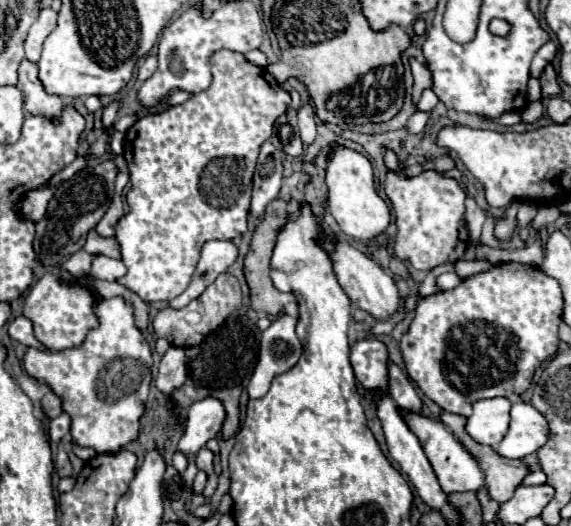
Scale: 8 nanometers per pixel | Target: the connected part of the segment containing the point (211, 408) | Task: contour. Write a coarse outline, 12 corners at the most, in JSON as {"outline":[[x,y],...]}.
{"outline":[[216,397],[196,401],[178,443],[190,461],[182,475],[190,491],[194,457],[220,433],[226,419]]}

